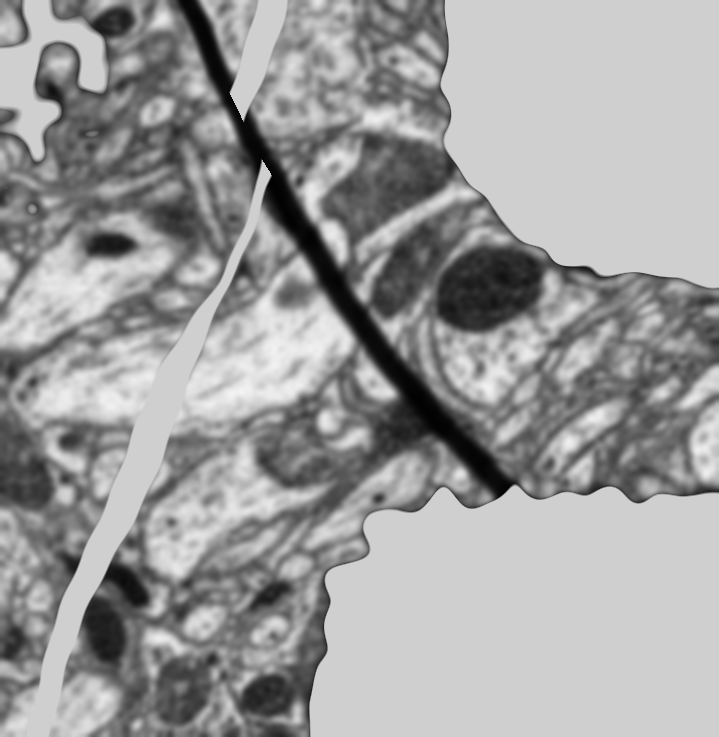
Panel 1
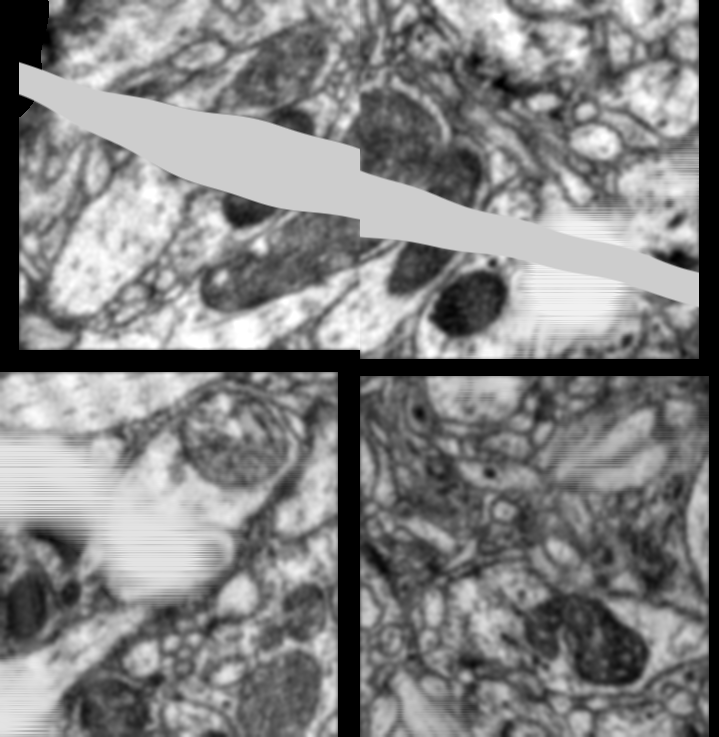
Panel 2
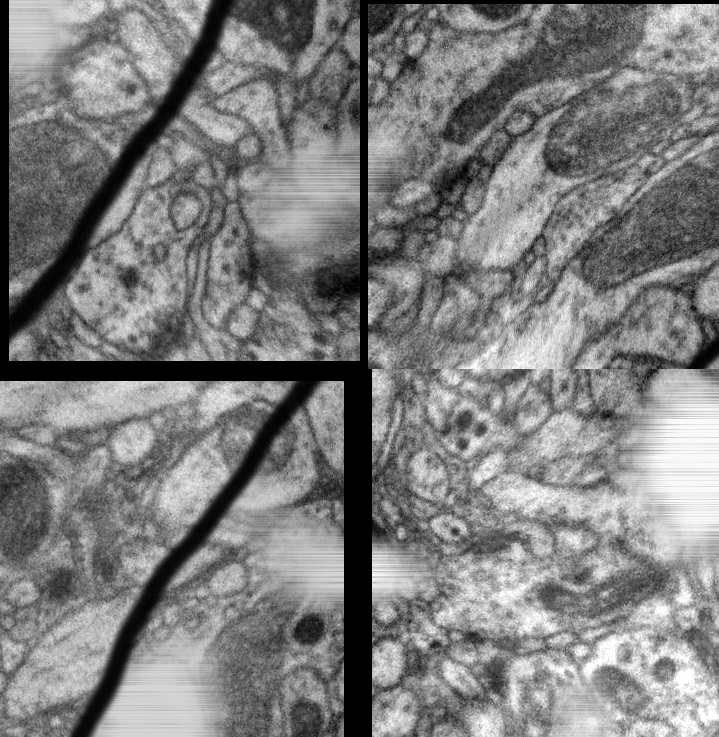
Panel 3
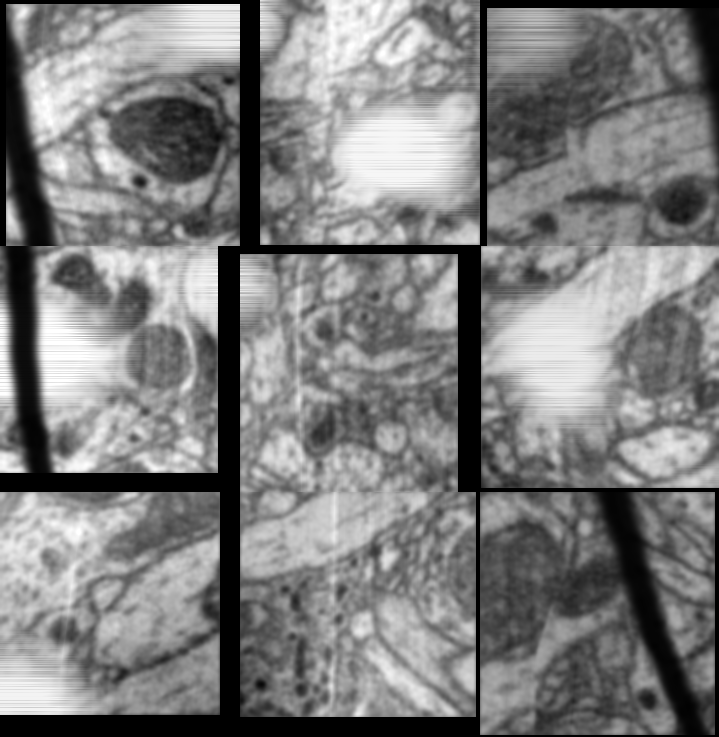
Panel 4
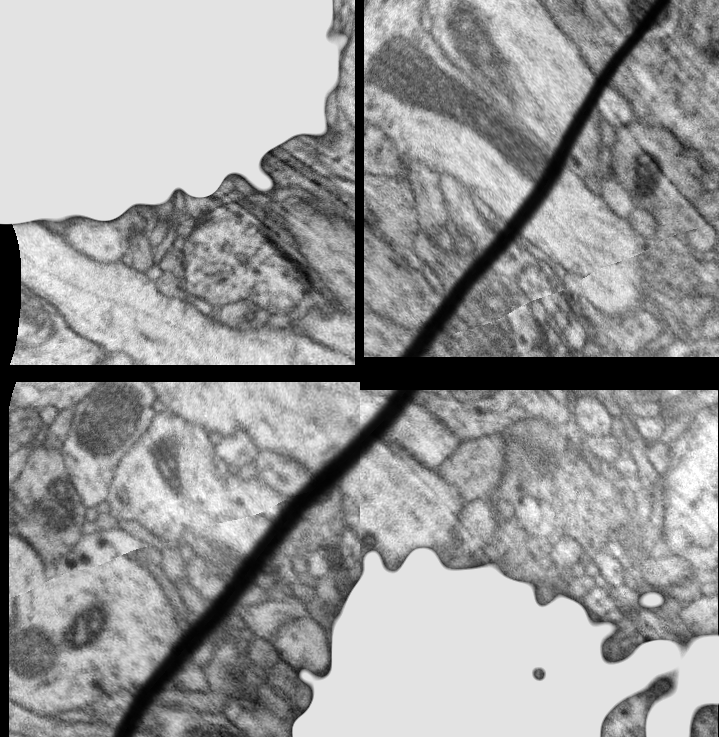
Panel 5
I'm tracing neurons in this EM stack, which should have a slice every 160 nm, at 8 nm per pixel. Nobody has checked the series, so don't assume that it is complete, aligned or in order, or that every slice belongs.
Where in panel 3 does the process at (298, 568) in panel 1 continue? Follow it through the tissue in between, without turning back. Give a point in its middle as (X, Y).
(231, 578)

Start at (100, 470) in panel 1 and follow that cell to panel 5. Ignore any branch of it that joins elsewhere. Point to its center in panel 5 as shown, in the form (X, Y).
(590, 417)

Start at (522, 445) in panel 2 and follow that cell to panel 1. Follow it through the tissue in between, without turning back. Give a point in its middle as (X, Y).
(436, 384)

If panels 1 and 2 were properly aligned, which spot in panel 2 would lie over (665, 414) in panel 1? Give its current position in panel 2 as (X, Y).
(662, 451)

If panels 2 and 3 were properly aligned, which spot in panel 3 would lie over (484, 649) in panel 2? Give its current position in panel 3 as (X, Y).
(496, 615)

